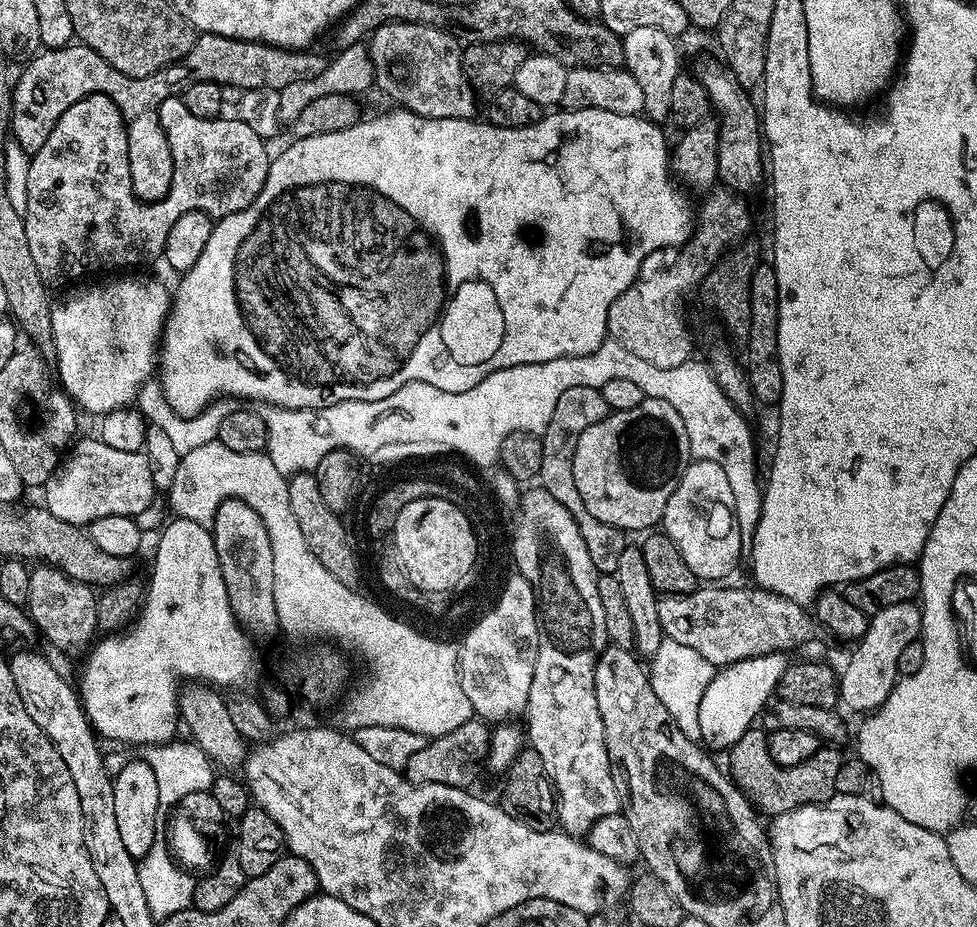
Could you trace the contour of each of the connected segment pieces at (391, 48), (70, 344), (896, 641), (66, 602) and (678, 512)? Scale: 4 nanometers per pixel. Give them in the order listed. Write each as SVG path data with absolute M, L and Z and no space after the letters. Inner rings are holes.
M386 23L376 28L368 40L372 69L375 70L374 84L377 89L380 88L388 97L398 102L399 107L420 117L471 120L477 115L478 97L462 70L463 47L451 31L444 31L443 27L436 28L422 23Z
M120 274L117 280L76 288L65 300L57 299L52 305L52 346L56 364L60 367L59 383L77 409L84 411L85 408L96 418L119 413L119 408L131 405L140 389L149 383L148 375L158 364L164 323L172 311L174 296L162 281L152 276L128 275L132 274Z
M911 600L894 602L894 606L877 607L875 611L876 613L871 613L866 634L853 647L856 649L853 650L848 665L844 672L842 668L838 676L839 703L845 704L852 712L860 712L859 714L871 714L882 706L884 696L880 694L891 692L898 679L898 657L902 650L920 640L922 614L919 603ZM872 692L880 693L872 696Z
M36 566L28 573L28 619L32 621L37 633L41 632L58 651L68 656L79 657L87 653L97 635L97 597L89 585L70 578L61 568Z
M693 459L688 469L682 474L674 494L670 494L670 502L666 502L663 531L678 546L682 558L686 558L686 566L694 570L697 581L720 582L723 576L728 576L736 568L740 560L742 549L740 547L740 531L734 514L734 494L730 494L730 481L726 479L726 473L722 466L715 462Z

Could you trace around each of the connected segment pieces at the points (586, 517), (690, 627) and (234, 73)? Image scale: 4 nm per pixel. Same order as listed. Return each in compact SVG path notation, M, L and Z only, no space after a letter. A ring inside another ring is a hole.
M570 386L570 390L562 393L562 398L554 406L554 414L550 414L550 422L540 436L542 442L542 470L538 477L539 487L546 489L550 498L554 498L578 522L578 530L582 530L582 542L586 542L586 551L590 554L590 562L594 562L597 573L615 574L622 550L626 547L626 536L623 531L606 522L598 522L590 510L586 510L586 502L582 502L582 494L578 494L578 486L574 486L574 450L578 446L578 438L586 426L594 426L594 422L602 422L610 409L606 406L606 398L602 398L600 389L590 386Z
M698 586L690 594L677 596L661 595L658 599L658 618L662 622L665 637L685 646L693 647L708 662L715 666L758 658L759 655L782 652L791 653L791 648L800 648L812 636L814 616L811 611L800 608L801 601L779 591L768 592L759 586L752 588L720 588L724 586Z
M209 32L199 33L194 46L178 62L168 64L162 70L150 74L146 78L130 78L122 74L122 70L114 70L106 58L94 54L85 44L73 42L64 48L44 48L39 54L32 57L23 65L24 73L15 77L12 89L12 115L10 117L10 134L14 142L19 145L23 152L29 154L42 150L46 138L50 138L50 130L78 102L87 96L102 94L109 96L118 106L118 110L124 115L124 122L128 130L128 158L130 160L130 182L134 194L140 200L149 202L160 200L168 193L174 178L174 158L170 154L170 146L166 134L160 125L160 107L166 98L183 93L186 86L194 82L214 82L225 88L241 88L244 92L258 90L259 88L282 89L290 86L290 82L303 82L322 74L326 70L329 57L323 56L317 50L307 48L279 48L253 40L239 40L238 38L226 38Z

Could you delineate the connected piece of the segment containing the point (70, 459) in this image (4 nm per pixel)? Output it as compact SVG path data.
M77 439L61 460L51 478L42 489L44 507L53 516L70 522L76 527L85 527L98 518L112 516L135 516L146 510L152 502L153 470L149 458L141 450L115 450L100 439Z

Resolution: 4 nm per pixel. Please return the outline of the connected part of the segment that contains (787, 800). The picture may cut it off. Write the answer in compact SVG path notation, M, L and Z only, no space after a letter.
M741 742L727 753L728 764L732 767L730 776L736 787L752 801L753 805L763 815L765 812L765 817L786 814L807 804L825 804L831 796L837 795L836 779L842 763L841 757L817 754L798 766L778 766L778 762L770 758L767 743L748 743Z

